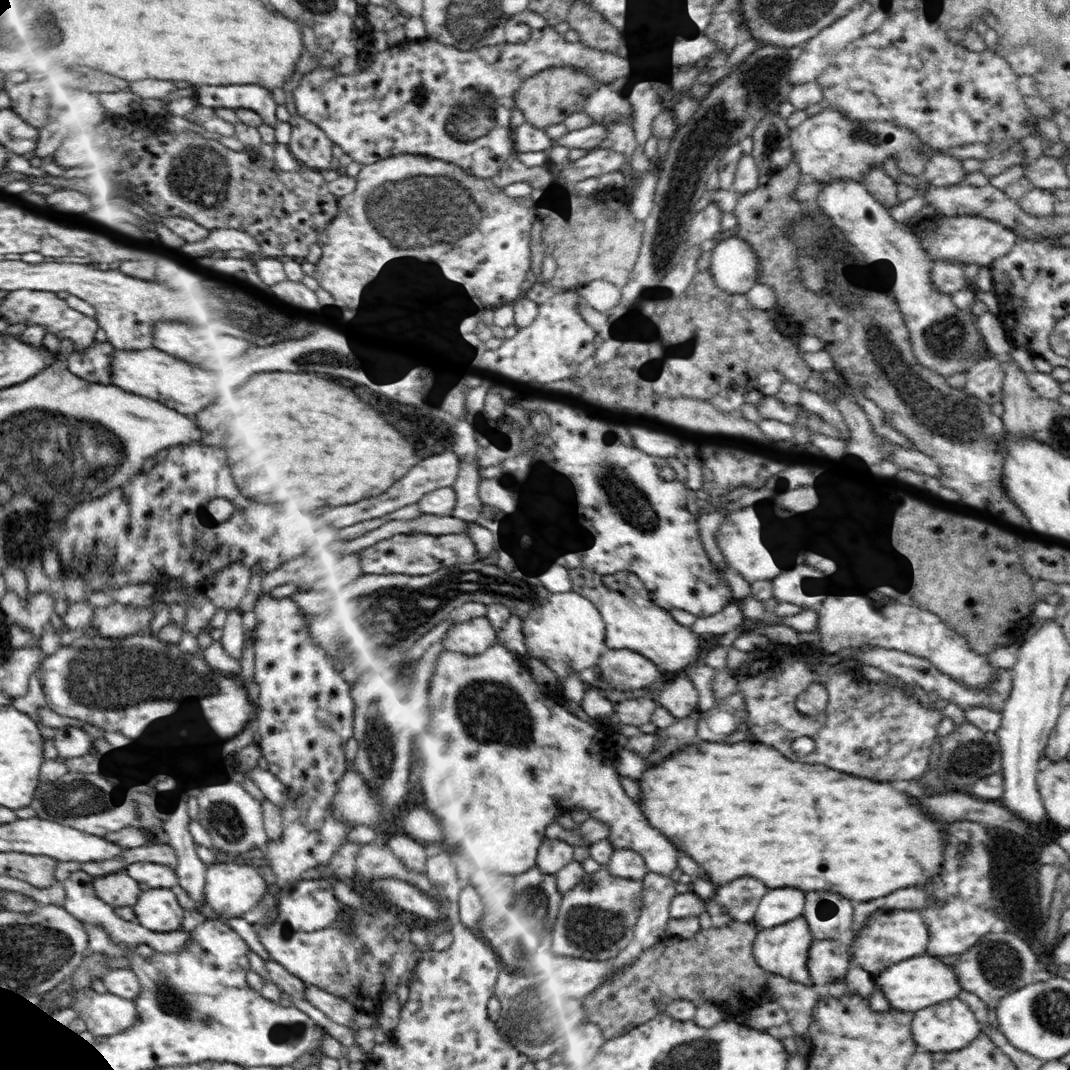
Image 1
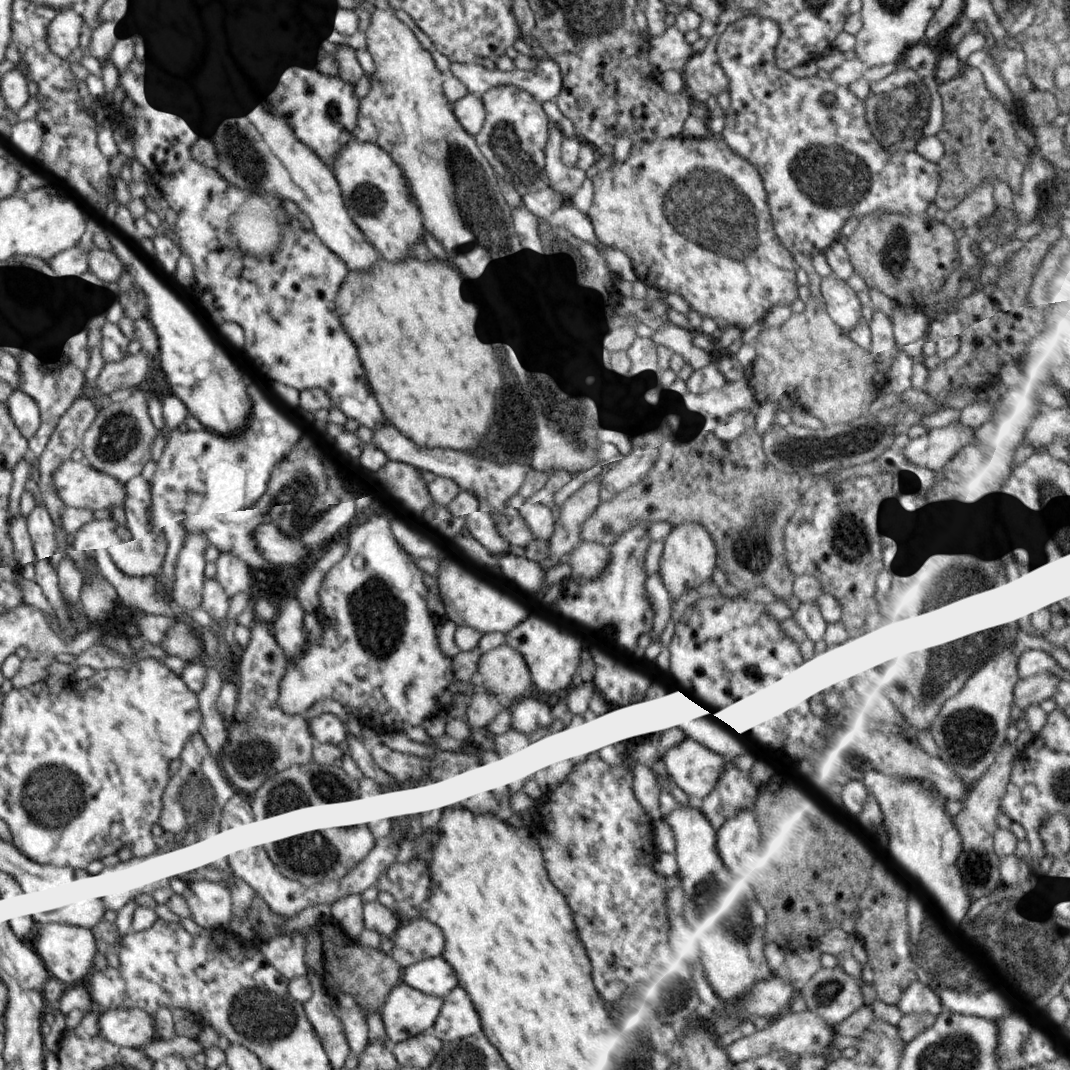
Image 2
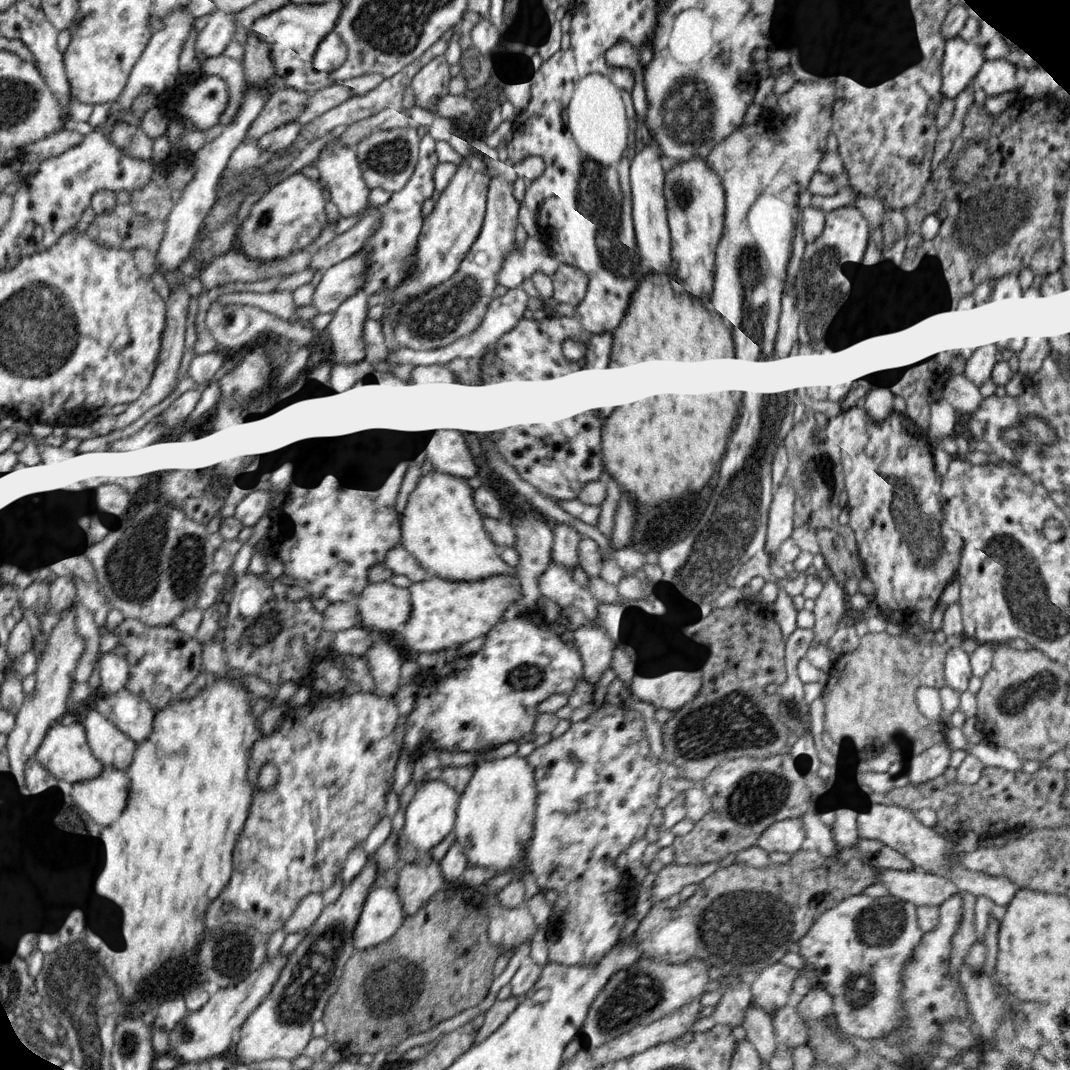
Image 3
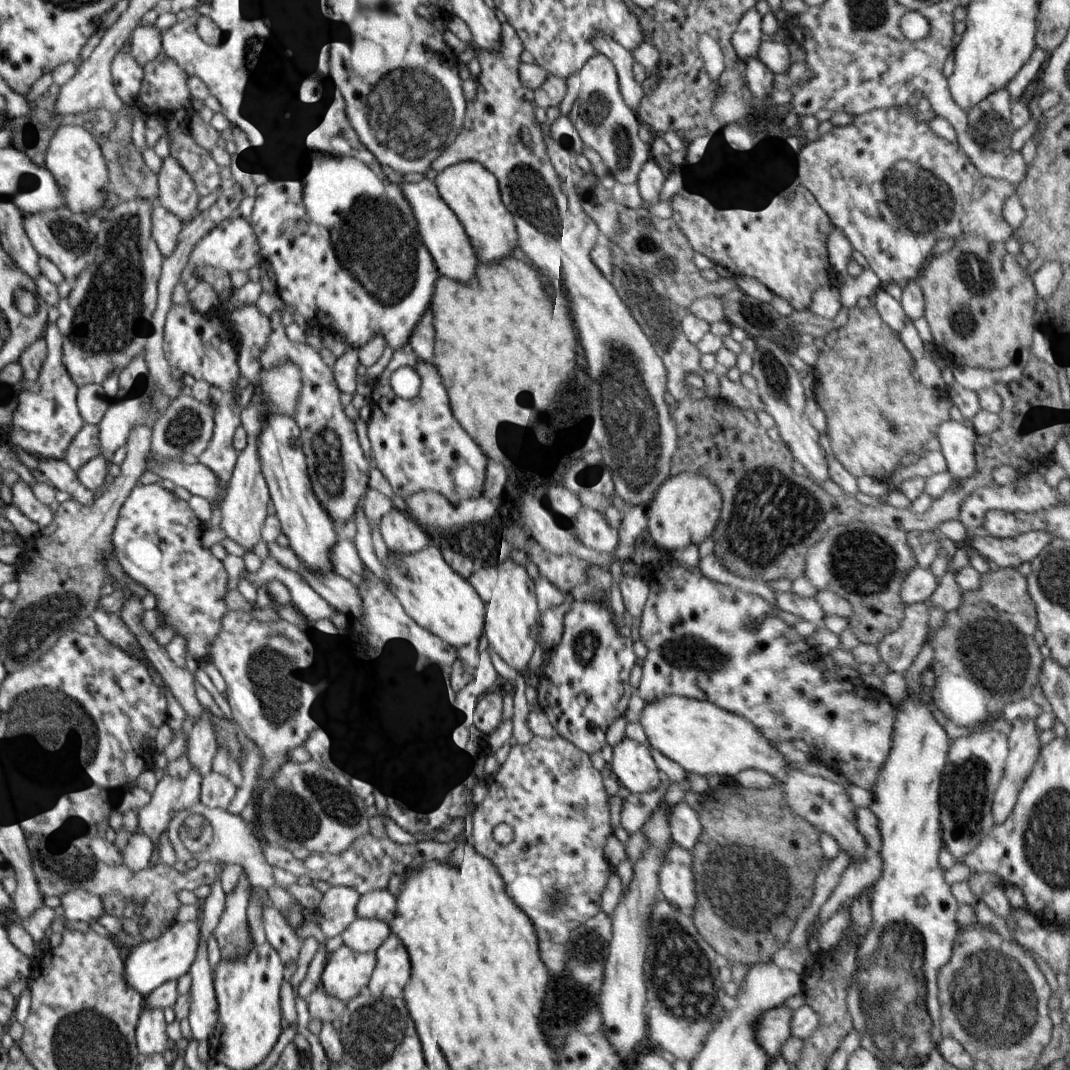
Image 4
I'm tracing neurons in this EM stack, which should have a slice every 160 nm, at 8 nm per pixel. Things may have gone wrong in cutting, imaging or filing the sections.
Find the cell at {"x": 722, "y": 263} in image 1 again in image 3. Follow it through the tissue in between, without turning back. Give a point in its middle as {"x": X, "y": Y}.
{"x": 785, "y": 836}

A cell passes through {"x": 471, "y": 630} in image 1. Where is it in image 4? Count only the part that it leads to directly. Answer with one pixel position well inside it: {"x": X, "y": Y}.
{"x": 400, "y": 533}

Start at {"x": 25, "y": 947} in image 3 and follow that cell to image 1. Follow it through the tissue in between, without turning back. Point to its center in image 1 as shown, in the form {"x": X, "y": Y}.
{"x": 921, "y": 981}

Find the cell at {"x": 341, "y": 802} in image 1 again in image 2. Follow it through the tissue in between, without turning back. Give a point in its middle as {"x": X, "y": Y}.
{"x": 277, "y": 549}

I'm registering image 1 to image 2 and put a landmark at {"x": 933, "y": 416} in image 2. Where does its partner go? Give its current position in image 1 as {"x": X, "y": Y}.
{"x": 705, "y": 164}

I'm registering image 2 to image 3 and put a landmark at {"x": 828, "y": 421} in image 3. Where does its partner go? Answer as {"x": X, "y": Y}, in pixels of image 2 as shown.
{"x": 596, "y": 215}

